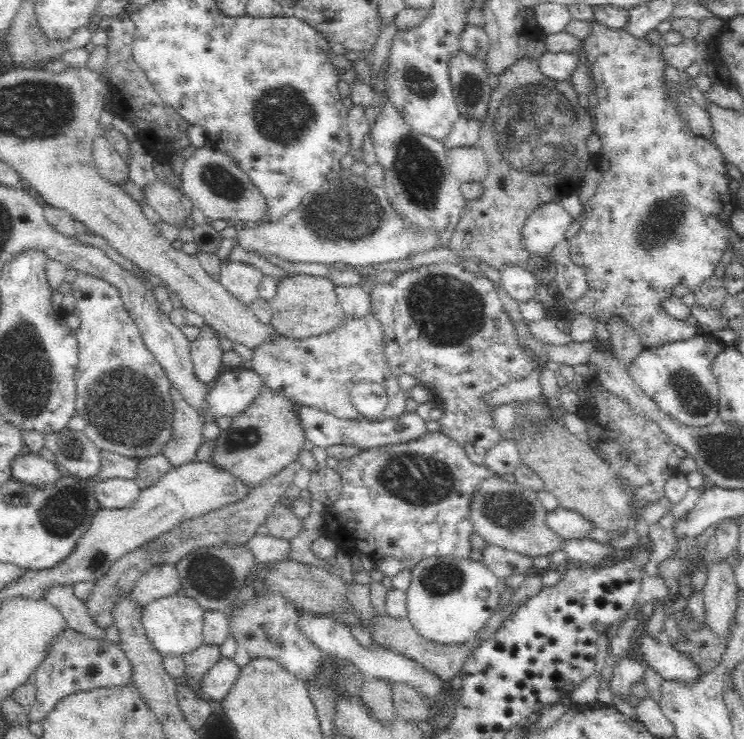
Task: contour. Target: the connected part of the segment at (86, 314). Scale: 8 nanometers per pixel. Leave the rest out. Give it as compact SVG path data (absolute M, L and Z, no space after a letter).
M80 271L74 280L70 282L70 288L72 288L70 292L72 294L72 302L74 302L74 310L71 312L76 318L78 318L78 320L80 320L80 326L73 330L75 337L77 338L79 352L76 368L74 368L72 377L74 378L74 387L76 387L75 410L86 423L83 430L84 437L86 437L86 439L88 439L88 441L90 441L98 450L101 450L101 452L120 453L121 455L137 459L162 453L163 448L172 438L172 428L175 416L174 412L176 412L176 406L173 400L173 385L168 379L167 373L162 369L157 358L148 351L139 324L136 323L136 319L132 317L131 312L128 311L126 305L124 305L124 299L120 294L120 289L116 287L112 281L106 280L104 277L92 275L92 273L88 271Z

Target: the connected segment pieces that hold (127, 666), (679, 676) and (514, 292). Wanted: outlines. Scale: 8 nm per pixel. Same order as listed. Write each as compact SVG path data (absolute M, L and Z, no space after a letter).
M72 629L66 630L34 672L32 683L37 692L37 702L28 712L31 721L42 719L69 695L99 688L126 688L134 684L134 663L114 640L104 636L86 636Z
M647 635L640 639L638 644L641 644L640 652L644 659L664 680L672 680L682 686L692 686L704 676L702 663L671 647L665 640L658 643Z
M504 268L500 274L500 286L504 288L510 298L525 301L540 295L537 279L526 268Z

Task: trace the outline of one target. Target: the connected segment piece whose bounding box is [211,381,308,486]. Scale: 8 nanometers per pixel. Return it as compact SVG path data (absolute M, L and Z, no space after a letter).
M262 381L254 400L248 404L247 408L240 411L240 414L233 417L232 424L228 428L221 430L216 438L216 447L211 456L214 457L216 463L231 468L242 479L252 483L252 486L256 486L263 478L296 459L300 450L308 446L300 412L302 408L303 406L296 400L282 392L275 392Z

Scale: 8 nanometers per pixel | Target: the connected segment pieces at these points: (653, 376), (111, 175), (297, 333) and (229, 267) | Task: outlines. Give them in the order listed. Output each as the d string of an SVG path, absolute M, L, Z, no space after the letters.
M701 332L690 340L664 344L662 348L647 348L636 358L636 361L627 368L627 372L634 383L652 400L660 412L670 420L684 427L708 427L717 422L719 385L714 373L714 362L728 346L722 340L716 339L713 333Z
M99 133L93 140L92 153L93 162L102 178L116 186L126 186L126 182L130 182L130 166L114 150L108 137Z
M290 274L282 278L276 294L269 300L272 309L270 323L288 339L310 338L334 330L345 317L336 286L332 279L316 274Z
M223 259L219 271L219 281L247 305L258 296L257 288L262 275L260 269L248 262Z

